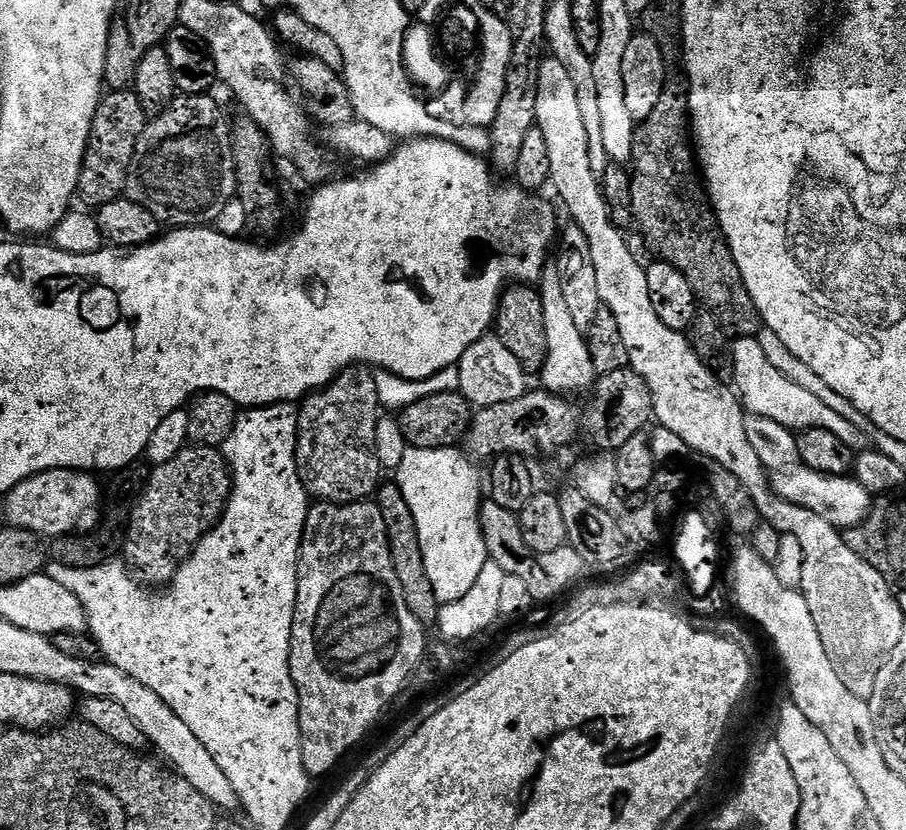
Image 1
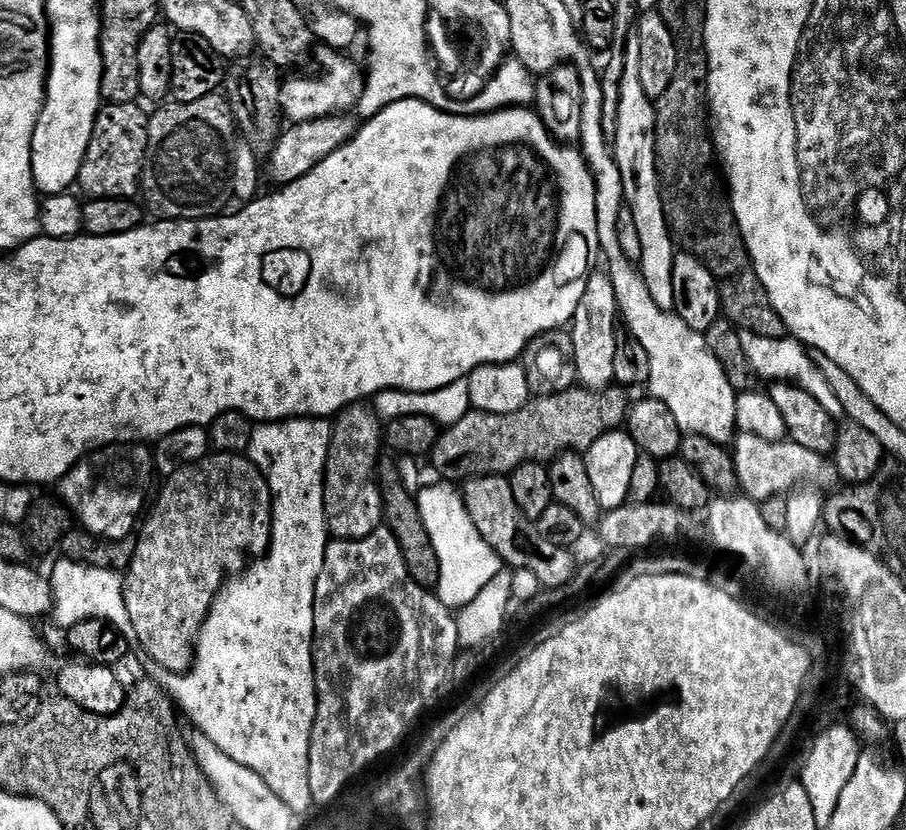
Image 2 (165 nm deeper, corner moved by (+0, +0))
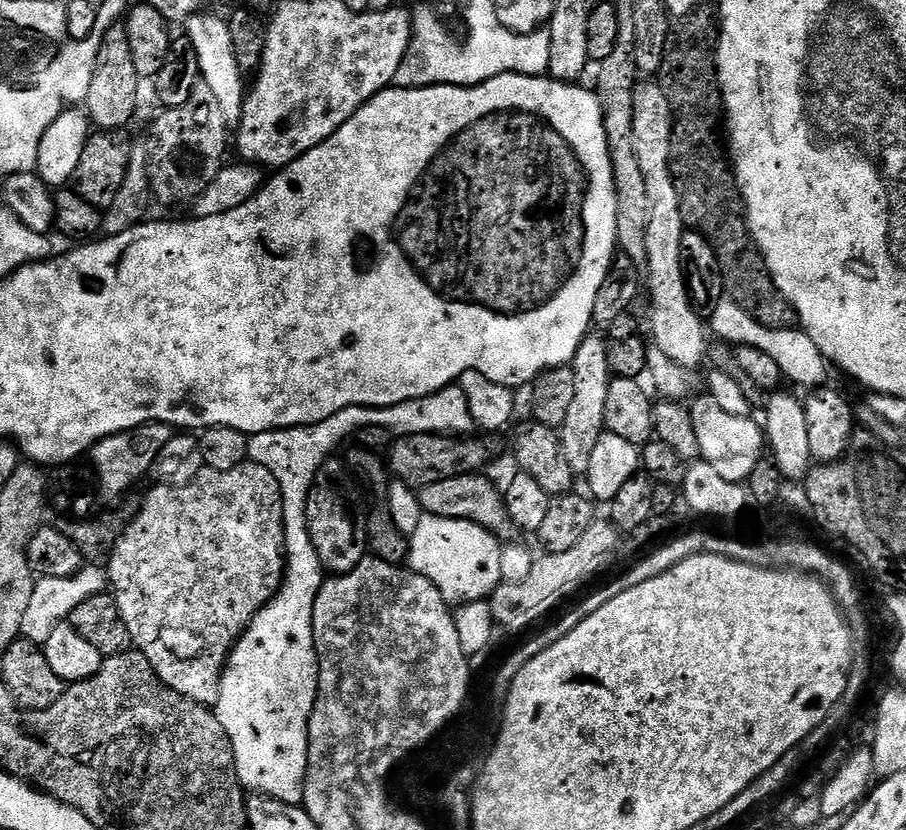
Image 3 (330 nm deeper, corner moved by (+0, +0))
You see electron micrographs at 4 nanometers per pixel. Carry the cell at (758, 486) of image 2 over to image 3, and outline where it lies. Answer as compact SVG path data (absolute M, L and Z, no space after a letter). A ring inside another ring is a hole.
M701 396L701 400L691 401L690 411L702 460L709 463L727 482L743 485L750 478L754 466L758 466L758 462L765 455L765 429L761 425L759 428L748 416L726 414L726 410L722 410L722 406L718 406L712 396Z

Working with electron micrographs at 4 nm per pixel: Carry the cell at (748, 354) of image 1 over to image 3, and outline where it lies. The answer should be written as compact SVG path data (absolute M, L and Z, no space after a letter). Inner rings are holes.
M725 298L718 302L714 314L710 317L710 332L720 340L725 340L731 346L754 346L754 350L762 350L774 358L780 368L781 375L805 389L821 387L827 380L827 361L814 345L814 340L803 332L803 329L795 328L790 331L772 331L766 326L762 326L747 312L739 302Z

